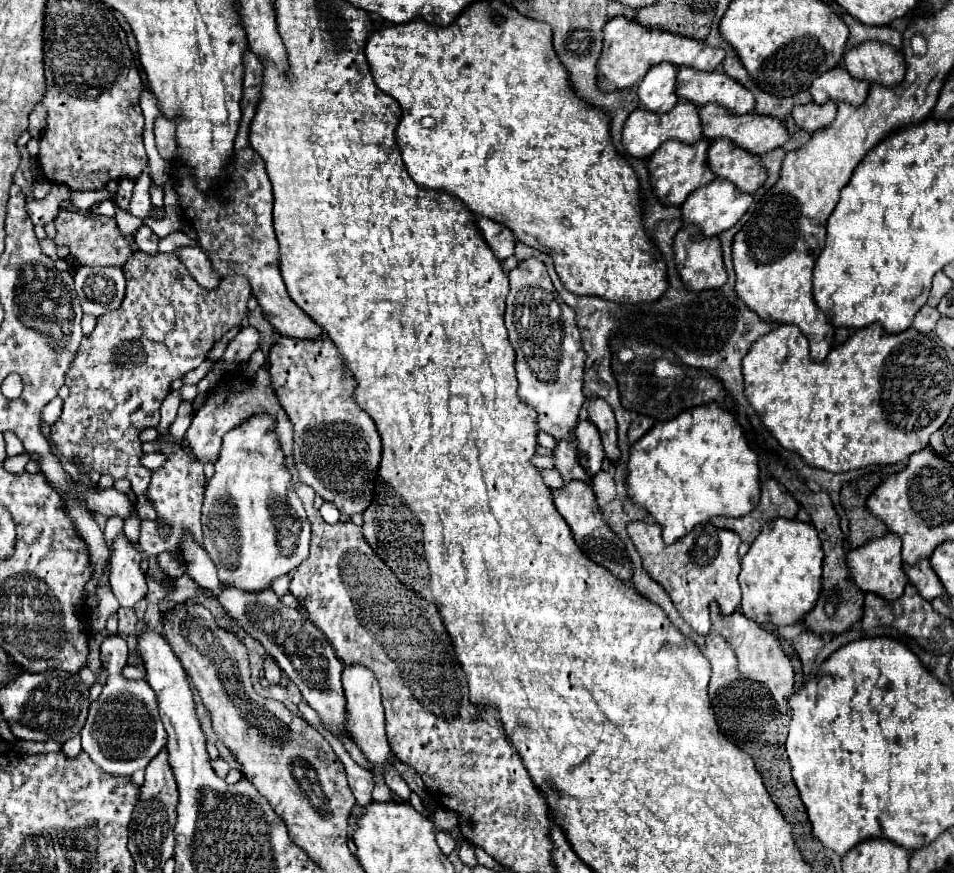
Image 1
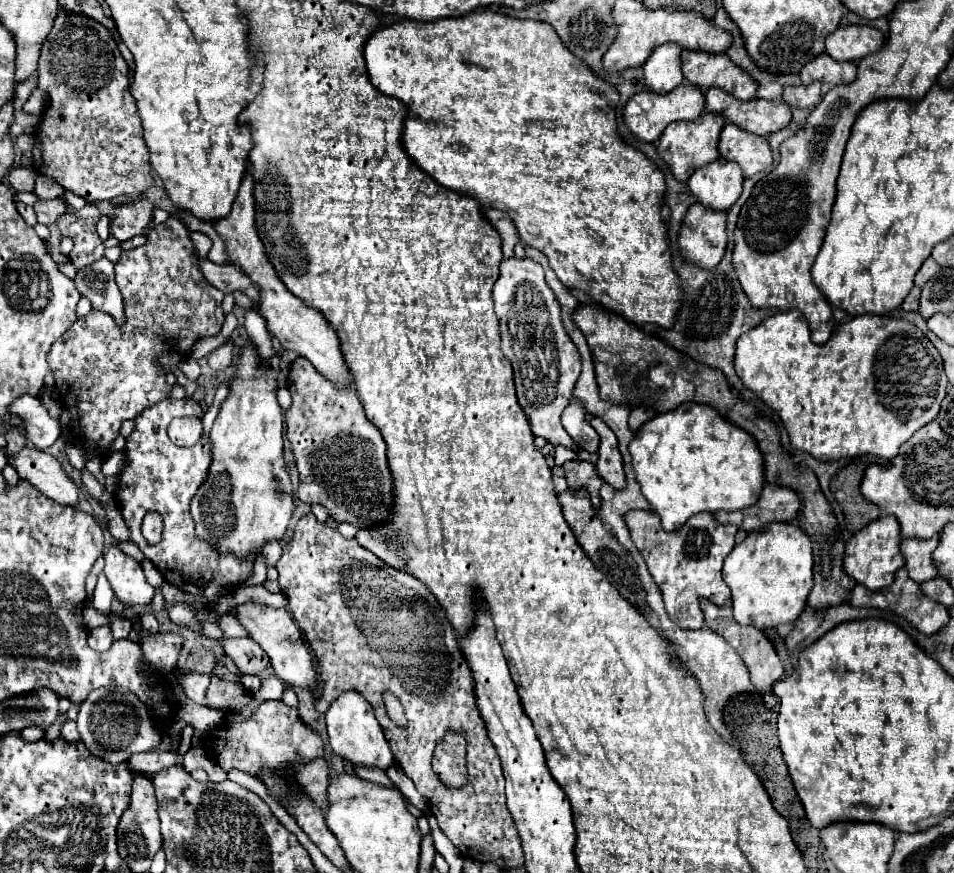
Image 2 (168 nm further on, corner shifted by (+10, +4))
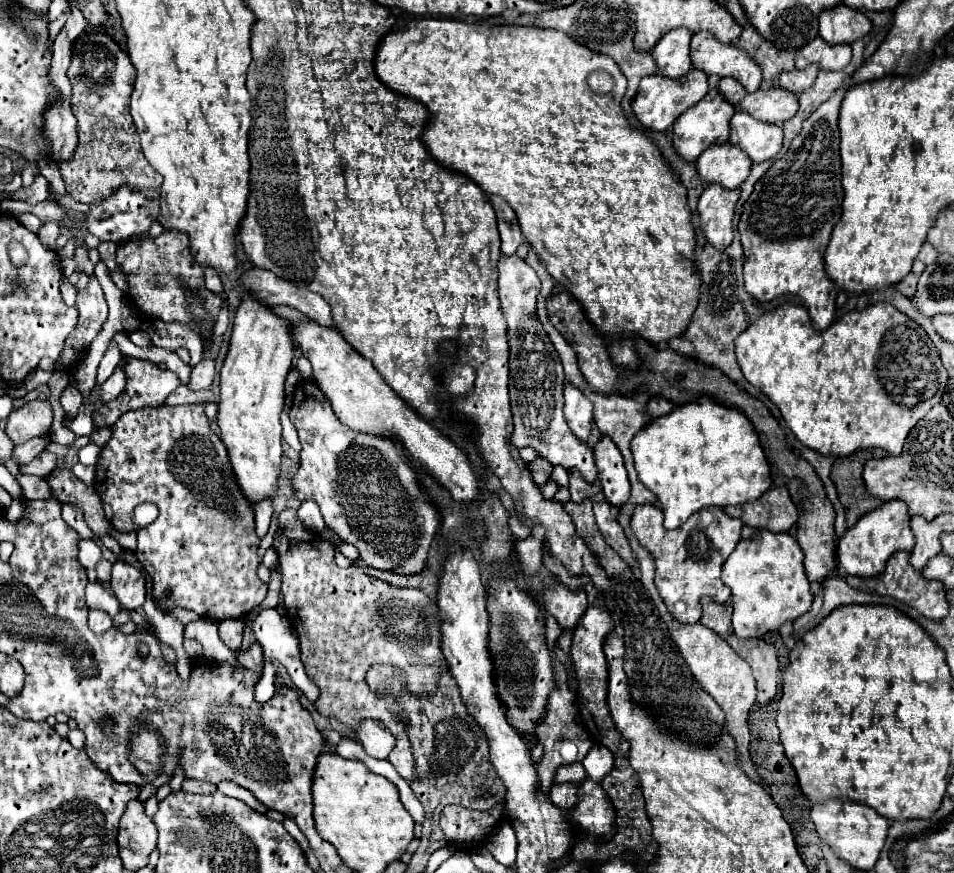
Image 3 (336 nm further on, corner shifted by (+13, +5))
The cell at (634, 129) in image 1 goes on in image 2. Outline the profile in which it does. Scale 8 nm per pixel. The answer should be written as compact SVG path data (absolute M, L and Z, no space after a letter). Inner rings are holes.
M688 82L676 86L670 94L656 94L652 90L644 90L640 94L635 94L624 107L623 118L632 130L634 136L638 136L644 142L656 142L664 128L670 122L676 120L694 120L704 112L704 92L696 86L688 86Z

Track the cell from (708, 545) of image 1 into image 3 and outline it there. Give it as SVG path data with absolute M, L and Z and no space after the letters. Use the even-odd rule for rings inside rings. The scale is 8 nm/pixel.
M637 505L633 509L633 515L631 515L631 529L633 529L633 535L641 541L641 545L651 553L651 557L655 559L655 585L657 585L657 591L661 595L661 599L665 601L667 609L671 611L671 615L679 621L679 623L697 623L701 619L701 605L699 605L699 599L701 597L711 597L715 603L725 603L731 595L731 589L721 581L719 573L721 573L721 567L725 563L725 559L729 557L731 549L739 543L741 539L741 527L743 523L739 519L733 519L729 515L723 513L723 509L719 507L705 507L697 513L693 513L687 523L683 523L679 529L665 529L663 527L663 513L657 505Z

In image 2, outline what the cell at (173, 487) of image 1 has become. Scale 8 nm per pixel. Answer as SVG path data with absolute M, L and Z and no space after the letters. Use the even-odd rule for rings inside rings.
M164 398L156 406L140 412L134 418L134 432L126 438L124 454L128 458L128 464L124 464L118 486L116 486L116 502L122 512L124 522L128 524L132 532L132 542L138 544L142 554L164 574L164 580L180 590L194 588L206 588L208 582L216 584L216 588L222 588L220 594L228 592L230 586L242 584L252 576L252 566L256 560L256 554L248 554L248 558L236 558L234 554L222 554L208 542L200 540L194 532L194 520L190 516L190 500L194 498L200 484L204 484L204 478L208 474L210 466L210 448L212 442L204 434L200 436L198 444L192 448L178 448L168 440L166 428L176 416L204 416L204 408L190 400L176 400L176 398ZM146 512L158 512L162 516L162 540L158 544L148 544L146 538L140 532L142 518Z

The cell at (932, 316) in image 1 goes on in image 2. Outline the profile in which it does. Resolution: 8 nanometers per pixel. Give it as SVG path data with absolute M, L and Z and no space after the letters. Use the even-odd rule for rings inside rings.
M914 286L914 288L908 292L908 296L904 298L902 308L904 308L904 310L918 310L918 298L920 298L920 288Z

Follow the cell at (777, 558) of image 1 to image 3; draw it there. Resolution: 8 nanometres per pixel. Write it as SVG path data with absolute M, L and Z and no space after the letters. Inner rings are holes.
M757 531L751 539L741 539L727 557L721 579L731 589L733 629L739 637L761 637L787 621L807 613L813 603L809 581L803 569L803 549L789 533Z

